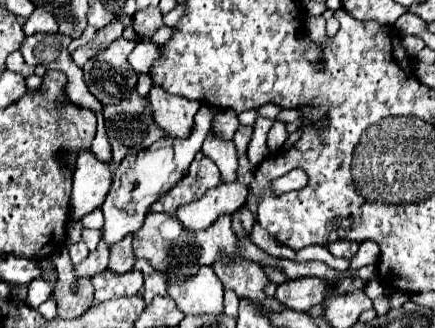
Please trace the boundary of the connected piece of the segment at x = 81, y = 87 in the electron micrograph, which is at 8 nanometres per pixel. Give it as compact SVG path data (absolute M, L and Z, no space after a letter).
M33 34L25 36L21 44L21 54L29 66L45 66L47 70L59 70L69 78L69 86L66 88L69 100L81 108L89 108L95 114L103 112L103 104L97 102L83 80L81 68L71 60L71 54L67 52L71 38L63 34Z

